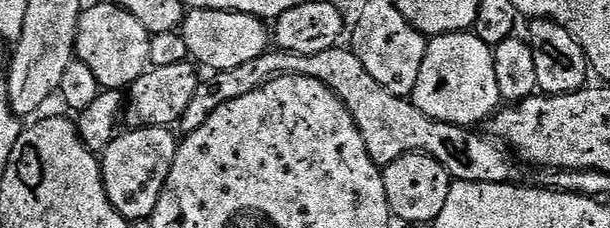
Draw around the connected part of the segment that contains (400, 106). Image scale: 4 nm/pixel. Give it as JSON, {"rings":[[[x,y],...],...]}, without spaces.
{"rings":[[[338,44],[327,52],[315,52],[311,56],[266,52],[255,60],[247,60],[247,64],[239,68],[220,71],[216,75],[217,86],[213,82],[205,81],[198,85],[195,96],[191,96],[191,104],[187,104],[187,112],[183,112],[181,117],[180,133],[186,135],[203,128],[203,124],[207,124],[207,116],[211,116],[215,108],[231,100],[239,100],[239,96],[247,96],[247,92],[255,92],[271,80],[294,74],[319,80],[327,89],[335,92],[335,96],[339,96],[341,103],[356,120],[373,163],[379,167],[389,166],[405,154],[420,152],[439,160],[439,164],[447,168],[450,178],[459,182],[513,184],[518,181],[522,167],[508,146],[492,136],[484,138],[483,135],[476,134],[473,131],[476,129],[468,125],[444,122],[427,116],[409,98],[400,98],[387,92],[387,88],[383,88],[383,84],[379,84],[379,80],[375,80],[375,76],[371,76],[367,68],[363,68],[363,60],[359,60],[357,53],[351,48],[345,47],[344,50],[343,47],[344,45]]]}

